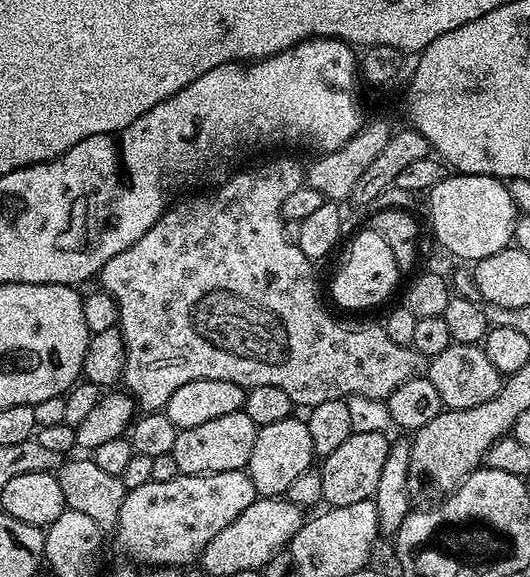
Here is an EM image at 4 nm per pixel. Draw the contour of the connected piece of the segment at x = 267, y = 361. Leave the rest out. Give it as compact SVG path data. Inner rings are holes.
M276 158L273 162L264 162L261 166L252 166L249 170L240 170L233 173L231 176L223 179L220 185L209 189L207 192L200 192L197 198L188 198L185 202L180 202L176 207L165 209L164 215L154 224L154 228L150 228L150 232L146 232L146 236L142 236L138 240L134 240L134 244L130 244L130 248L126 248L122 252L118 252L118 256L114 256L110 260L106 260L106 264L101 268L98 275L99 285L110 295L110 297L116 301L120 306L120 320L118 323L118 329L122 337L124 337L124 347L126 348L126 360L124 361L124 377L122 379L122 386L127 393L131 394L136 399L136 405L141 411L144 412L160 412L165 409L170 400L170 396L174 396L174 392L178 392L178 388L182 388L182 384L190 384L190 380L230 380L234 384L245 388L251 388L253 386L277 386L282 388L282 392L286 392L286 396L290 396L290 400L297 407L304 406L303 408L311 408L322 404L322 400L334 400L335 398L343 398L345 400L351 399L351 394L356 398L380 398L376 400L387 400L394 388L398 388L406 380L423 375L426 370L426 359L424 355L419 354L417 350L413 350L411 346L399 346L394 344L394 340L390 340L390 336L386 336L383 325L377 324L376 326L372 322L339 322L334 315L328 314L326 307L320 303L320 294L316 291L316 274L314 271L313 263L309 262L308 257L296 247L295 241L290 237L284 229L286 229L286 223L282 215L280 215L280 209L285 200L293 192L298 192L298 188L305 185L306 182L306 170L302 165L299 166L292 158Z

